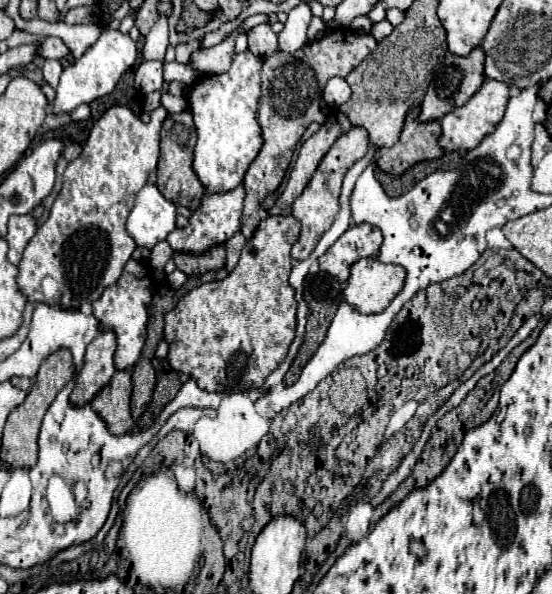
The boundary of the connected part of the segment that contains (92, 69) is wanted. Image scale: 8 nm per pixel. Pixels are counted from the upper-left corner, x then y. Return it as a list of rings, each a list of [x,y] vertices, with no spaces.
[[[106,28],[90,50],[86,50],[72,66],[64,68],[60,76],[60,84],[56,88],[56,100],[54,100],[52,112],[68,114],[80,104],[88,104],[96,98],[110,94],[118,84],[120,76],[136,62],[136,56],[138,56],[138,48],[136,48],[136,42],[130,38],[130,34]]]

